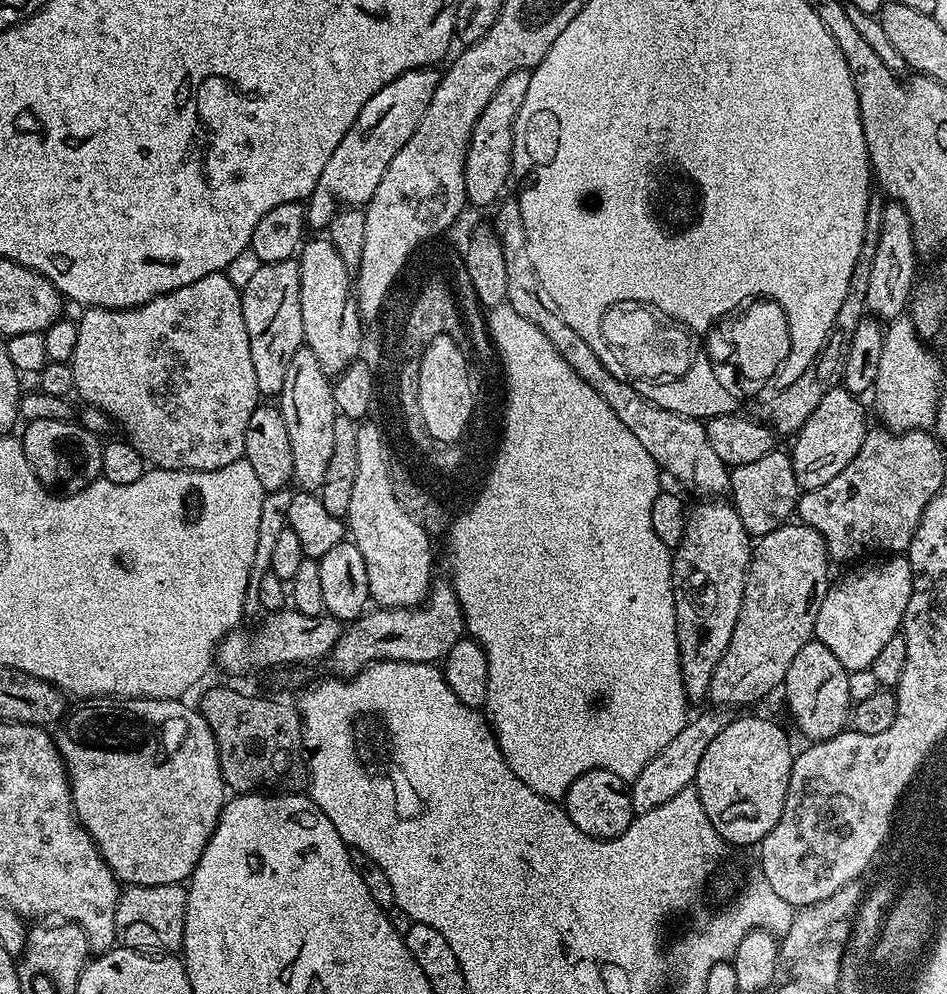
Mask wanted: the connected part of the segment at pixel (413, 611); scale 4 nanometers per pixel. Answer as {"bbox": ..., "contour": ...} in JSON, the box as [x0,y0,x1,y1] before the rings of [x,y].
{"bbox":[330,578,466,677],"contour":[[[448,578],[433,579],[430,595],[419,608],[377,607],[372,611],[349,623],[333,646],[330,663],[336,667],[337,677],[356,676],[361,670],[380,660],[436,664],[448,655],[454,642],[465,639],[466,636],[464,611],[452,588],[451,579]]]}

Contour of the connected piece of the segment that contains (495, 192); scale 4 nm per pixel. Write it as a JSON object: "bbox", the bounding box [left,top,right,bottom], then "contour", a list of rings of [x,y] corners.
{"bbox":[464,70,530,208],"contour":[[[514,70],[502,86],[486,102],[486,110],[478,118],[478,122],[472,131],[472,141],[468,147],[468,157],[464,167],[464,181],[466,182],[466,194],[468,204],[484,208],[487,204],[495,205],[501,199],[504,187],[512,176],[512,128],[518,118],[518,110],[522,110],[522,102],[526,98],[526,90],[530,87],[529,70]]]}

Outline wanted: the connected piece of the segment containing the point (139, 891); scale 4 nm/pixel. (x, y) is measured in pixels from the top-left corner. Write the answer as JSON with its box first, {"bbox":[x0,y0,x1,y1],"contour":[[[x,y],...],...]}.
{"bbox":[116,884,188,954],"contour":[[[184,884],[132,886],[121,891],[116,911],[116,938],[123,947],[176,954],[184,947],[188,890]]]}

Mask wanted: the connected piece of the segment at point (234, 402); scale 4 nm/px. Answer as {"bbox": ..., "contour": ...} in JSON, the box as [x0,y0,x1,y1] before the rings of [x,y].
{"bbox":[70,272,261,472],"contour":[[[215,272],[206,278],[198,278],[198,282],[190,282],[190,286],[182,286],[178,290],[163,292],[150,302],[140,304],[136,308],[90,308],[85,307],[78,316],[78,342],[74,346],[74,354],[70,361],[74,370],[74,392],[84,399],[85,405],[98,408],[108,415],[109,421],[121,428],[123,439],[138,450],[141,458],[153,468],[166,470],[190,470],[191,472],[209,472],[222,466],[230,466],[241,459],[246,442],[246,426],[250,422],[250,414],[261,403],[258,381],[254,374],[254,362],[250,359],[250,334],[246,334],[246,318],[242,318],[241,289],[232,285],[232,280],[224,272]]]}

